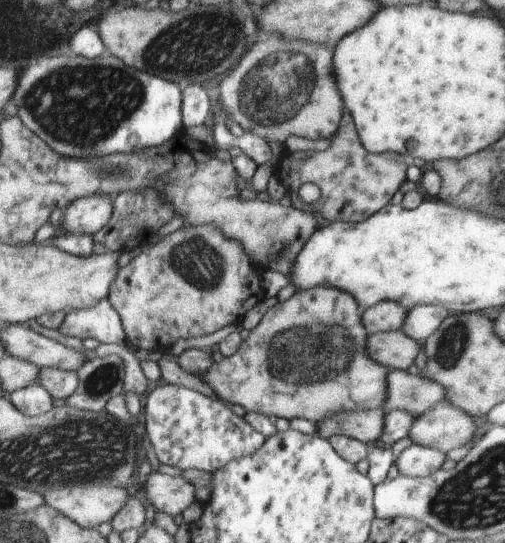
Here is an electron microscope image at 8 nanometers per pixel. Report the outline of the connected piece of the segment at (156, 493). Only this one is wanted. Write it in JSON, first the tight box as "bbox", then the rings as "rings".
{"bbox":[142,471,201,517],"rings":[[[153,471],[145,488],[142,492],[145,495],[145,504],[151,502],[156,512],[165,512],[173,517],[182,514],[191,504],[201,501],[197,490],[181,476]]]}

